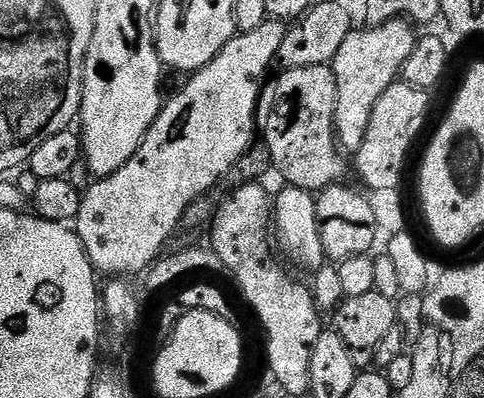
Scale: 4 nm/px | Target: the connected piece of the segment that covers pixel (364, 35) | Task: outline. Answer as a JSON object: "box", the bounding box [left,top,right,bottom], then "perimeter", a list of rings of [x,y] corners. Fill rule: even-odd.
{"box":[330,19,418,153],"perimeter":[[[395,19],[377,27],[365,26],[363,30],[353,29],[348,34],[346,41],[342,41],[342,49],[338,49],[330,64],[338,89],[336,142],[344,153],[362,149],[366,125],[370,125],[370,113],[374,113],[378,97],[382,97],[382,93],[386,93],[386,89],[390,89],[390,85],[401,78],[418,38],[417,28],[406,19]]]}

